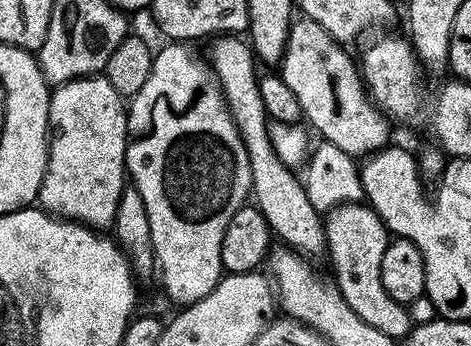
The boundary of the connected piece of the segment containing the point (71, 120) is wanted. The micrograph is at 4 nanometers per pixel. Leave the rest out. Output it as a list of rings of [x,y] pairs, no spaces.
[[[103,74],[82,76],[80,80],[60,84],[51,94],[47,127],[53,131],[49,136],[47,173],[39,187],[38,207],[61,220],[74,220],[77,224],[86,224],[96,230],[110,229],[115,223],[115,215],[125,187],[129,137],[124,97],[119,96],[117,90],[113,90]]]

